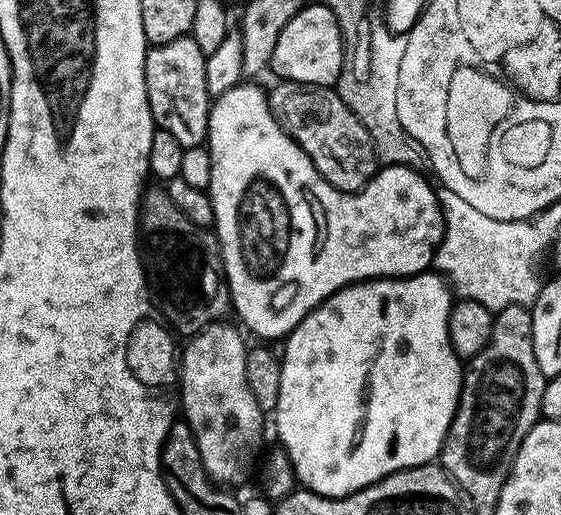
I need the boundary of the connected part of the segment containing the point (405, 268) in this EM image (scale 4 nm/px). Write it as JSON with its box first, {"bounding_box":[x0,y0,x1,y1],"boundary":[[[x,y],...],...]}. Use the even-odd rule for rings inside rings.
{"bounding_box":[208,80,446,340],"boundary":[[[242,80],[238,85],[230,88],[222,95],[213,99],[210,107],[210,133],[208,135],[208,149],[212,156],[212,180],[210,181],[209,196],[214,209],[214,225],[218,245],[222,248],[222,269],[226,276],[226,282],[230,286],[230,301],[233,313],[238,313],[237,321],[247,331],[255,334],[255,339],[270,340],[266,338],[285,339],[328,296],[332,296],[337,290],[343,290],[346,286],[353,286],[356,282],[364,282],[381,278],[383,276],[409,276],[421,274],[431,269],[434,254],[437,251],[442,238],[445,236],[446,219],[442,212],[442,204],[438,195],[434,193],[434,187],[430,185],[429,178],[425,174],[419,174],[411,166],[383,165],[378,173],[370,179],[369,187],[357,192],[337,190],[312,164],[312,160],[296,144],[291,134],[286,133],[270,109],[270,100],[267,91],[253,86],[253,81]]]}

